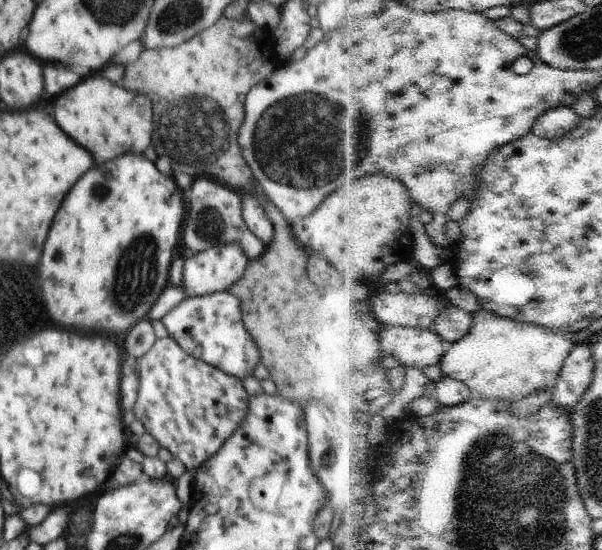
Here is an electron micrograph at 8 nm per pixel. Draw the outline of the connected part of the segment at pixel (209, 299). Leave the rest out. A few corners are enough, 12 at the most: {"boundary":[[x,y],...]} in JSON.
{"boundary":[[228,291],[161,322],[184,352],[241,381],[262,360]]}

